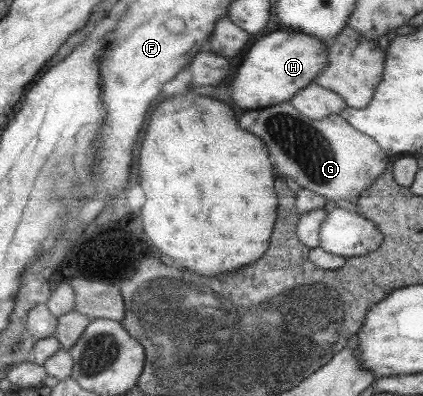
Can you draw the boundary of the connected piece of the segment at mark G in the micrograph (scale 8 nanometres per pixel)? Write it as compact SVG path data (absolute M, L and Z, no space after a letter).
M289 102L258 111L255 125L247 131L259 133L265 141L275 157L275 172L285 178L291 177L301 188L310 189L326 200L354 203L386 170L389 155L372 137L357 131L340 114L331 114L321 120L308 119Z

